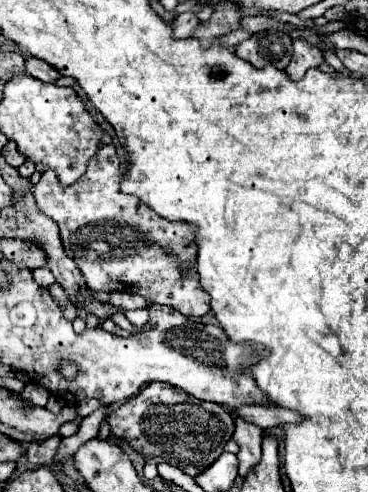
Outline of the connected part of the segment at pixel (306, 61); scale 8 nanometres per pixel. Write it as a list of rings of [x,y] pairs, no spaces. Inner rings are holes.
[[[294,40],[294,56],[290,66],[286,68],[286,74],[292,80],[300,80],[304,78],[308,68],[318,68],[322,62],[324,62],[324,56],[318,48],[306,44],[304,40]]]

